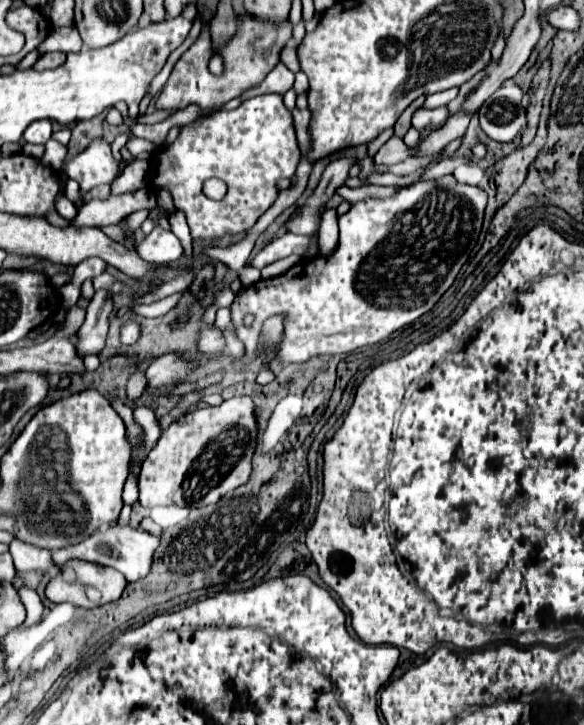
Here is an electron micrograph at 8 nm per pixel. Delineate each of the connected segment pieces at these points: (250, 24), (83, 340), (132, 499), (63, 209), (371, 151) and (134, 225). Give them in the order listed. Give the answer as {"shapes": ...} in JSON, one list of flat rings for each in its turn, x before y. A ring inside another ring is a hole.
{"shapes":[[[242,15,238,21,236,37,232,37,234,41,230,41,220,51,224,57,224,75,214,77,208,71,208,59,212,55,212,43,210,43,208,25,204,25,198,41,174,65,170,79,164,85,164,89,156,101,156,107,158,109,184,109,186,105,196,103,202,107,204,115,208,115,212,109,238,97,242,91,258,85,276,67,278,51,290,37,292,37,290,21,286,21,284,25,270,25,266,21,256,21,248,15]],[[96,291,96,295,92,297,88,309,86,309,86,321,80,327,78,335,80,335,80,343,76,345,78,357,86,355,86,353,100,353,106,341,106,333,108,333,108,315,112,311,112,295,108,295,106,291]],[[128,477,126,485,124,485,124,493,122,493,122,499,126,505,134,505,138,501,138,485,136,485,136,479]],[[62,175,62,191,60,191,60,195,62,195,62,197,58,197,58,201,56,201,56,211,58,211,64,219,72,221,72,219,76,217,78,209,74,207,74,203,72,203,72,201,68,201,68,199,66,199,66,195,64,195,64,183,66,183,66,177]],[[393,128,381,133,375,140,368,144,368,157,373,159,378,149,394,134]],[[147,209,136,211,124,218,121,222,121,225,125,230,134,232,148,218,148,215,149,210]]]}

